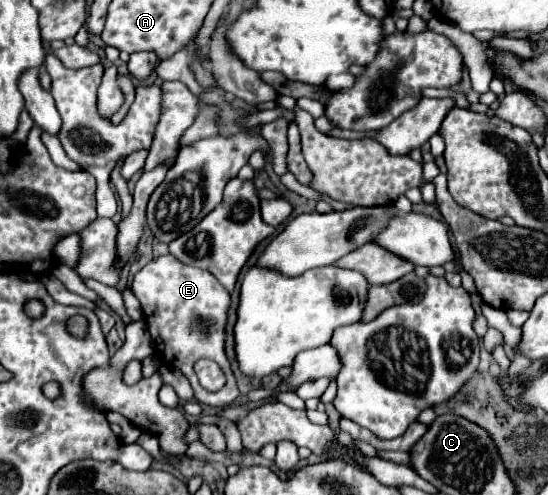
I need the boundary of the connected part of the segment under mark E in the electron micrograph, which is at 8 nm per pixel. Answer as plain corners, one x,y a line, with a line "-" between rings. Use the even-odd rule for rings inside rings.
164,255
154,261
150,261
146,267
142,267
134,281
132,281
132,293
138,297
146,321
146,329
156,345
156,351
160,353
160,361
168,369
178,369
192,385
196,393
196,401
208,407
224,409
238,397
236,377
232,373
230,361
224,351
226,343
226,319
230,309
230,293
216,281
214,275
210,275
204,269
190,267
180,263
178,259
-
198,359
212,359
216,361
226,375
224,389
210,393
206,391
194,373
194,363

